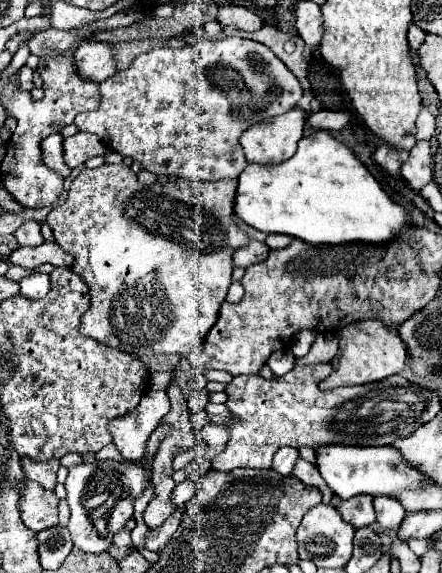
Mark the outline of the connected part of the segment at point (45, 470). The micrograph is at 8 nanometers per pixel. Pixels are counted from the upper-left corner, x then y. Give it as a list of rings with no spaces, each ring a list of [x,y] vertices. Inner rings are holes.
[[[23,459],[23,469],[27,473],[27,479],[39,483],[43,489],[55,487],[59,465],[61,465],[59,459],[51,459],[47,463],[35,463],[35,461],[29,461],[29,459]]]

